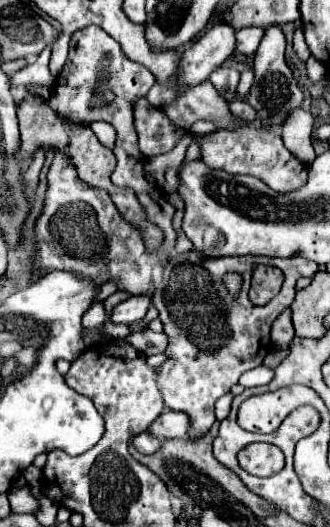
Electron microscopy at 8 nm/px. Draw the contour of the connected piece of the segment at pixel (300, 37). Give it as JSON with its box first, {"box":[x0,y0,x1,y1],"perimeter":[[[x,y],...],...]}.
{"box":[293,27,311,62],"perimeter":[[[302,27],[297,28],[294,32],[293,48],[297,57],[303,62],[306,62],[307,59],[311,56],[308,46],[305,42]]]}

